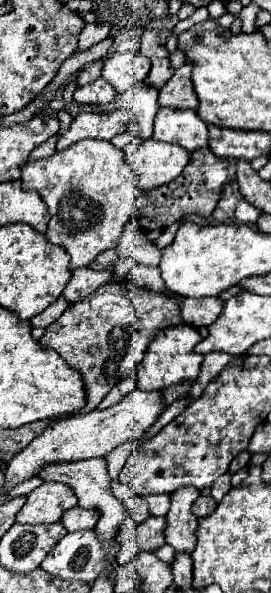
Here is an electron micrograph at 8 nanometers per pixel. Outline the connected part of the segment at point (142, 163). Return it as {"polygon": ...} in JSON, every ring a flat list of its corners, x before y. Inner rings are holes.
{"polygon":[[156,139,140,141,124,149,124,161,134,169,138,187,142,191,160,187,182,173,190,161,190,151,176,143,162,143]]}

